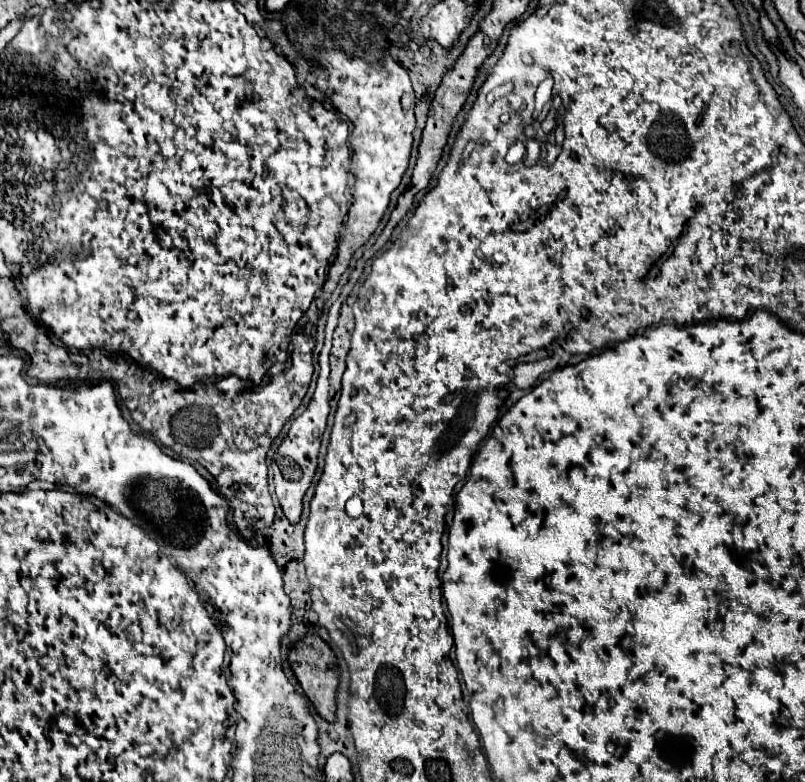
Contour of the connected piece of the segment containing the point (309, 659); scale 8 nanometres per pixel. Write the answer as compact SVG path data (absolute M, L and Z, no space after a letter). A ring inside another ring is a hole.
M307 635L303 641L299 641L291 649L289 659L291 659L291 669L295 671L305 695L309 697L309 701L315 707L315 711L323 719L333 723L335 721L335 711L337 711L335 695L337 695L337 689L339 689L339 667L337 667L337 659L335 659L335 653L331 651L331 647L321 637Z

